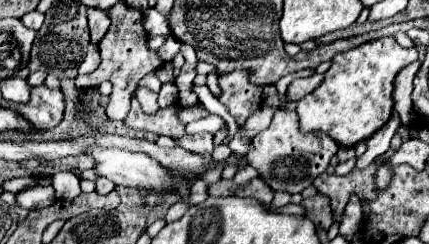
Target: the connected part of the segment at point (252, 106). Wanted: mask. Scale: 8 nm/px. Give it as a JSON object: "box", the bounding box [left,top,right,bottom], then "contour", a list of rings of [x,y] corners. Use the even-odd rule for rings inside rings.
{"box":[217,72,261,124],"contour":[[[231,72],[219,76],[221,94],[217,100],[227,106],[237,124],[245,124],[245,120],[261,108],[261,86],[249,82],[247,72]]]}

